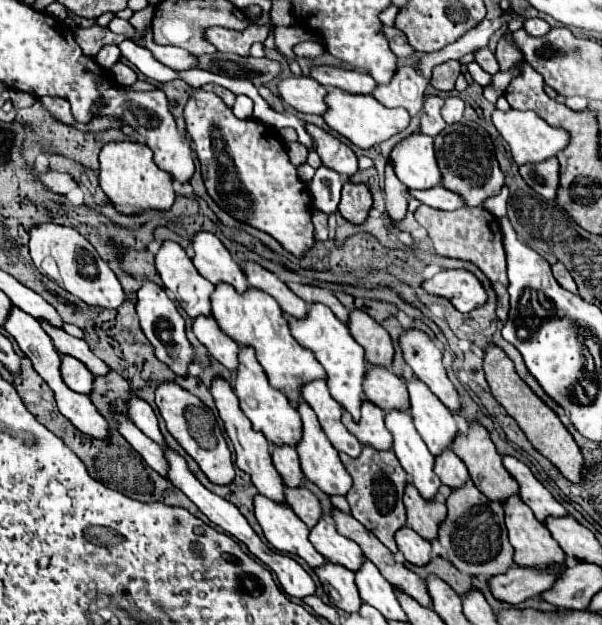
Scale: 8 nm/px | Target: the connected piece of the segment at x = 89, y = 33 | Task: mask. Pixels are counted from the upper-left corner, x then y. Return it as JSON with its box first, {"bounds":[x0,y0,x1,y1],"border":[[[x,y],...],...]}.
{"bounds":[75,26,127,57],"border":[[[93,26],[93,28],[77,28],[75,30],[75,40],[81,46],[83,54],[95,57],[105,44],[119,44],[127,36],[117,36],[109,28],[103,26]]]}

